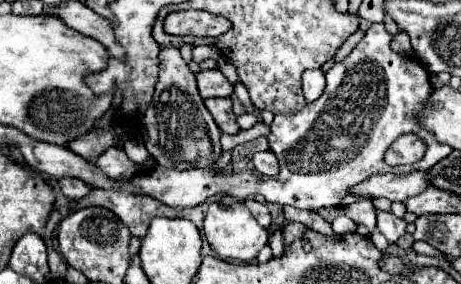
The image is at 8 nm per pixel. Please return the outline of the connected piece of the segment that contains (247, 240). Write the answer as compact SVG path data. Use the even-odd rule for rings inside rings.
M221 195L219 201L213 201L207 207L205 215L205 237L211 245L211 249L223 257L223 259L235 259L235 261L255 261L257 253L267 245L267 231L253 219L251 211L243 205L243 201L231 197L231 195Z

